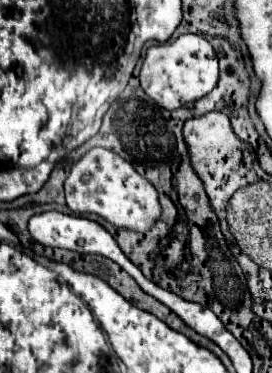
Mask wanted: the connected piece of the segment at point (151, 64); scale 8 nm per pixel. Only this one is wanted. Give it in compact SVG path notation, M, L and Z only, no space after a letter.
M181 34L173 42L157 44L147 50L139 80L145 94L167 110L191 104L205 96L207 92L211 92L219 80L215 50L203 36Z

